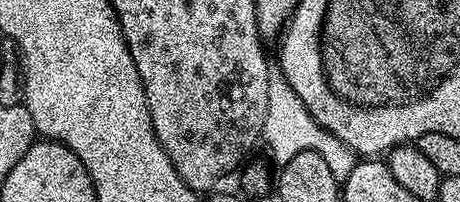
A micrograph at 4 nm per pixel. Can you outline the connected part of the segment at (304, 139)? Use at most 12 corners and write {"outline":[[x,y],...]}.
{"outline":[[272,74],[261,136],[270,162],[316,151],[345,180],[357,162],[301,97]]}

